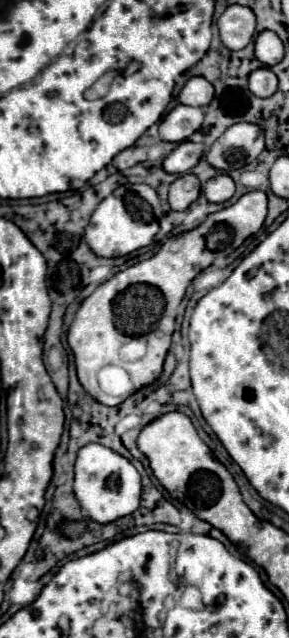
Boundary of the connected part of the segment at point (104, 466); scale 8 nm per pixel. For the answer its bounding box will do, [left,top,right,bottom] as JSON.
[75,443,141,523]

